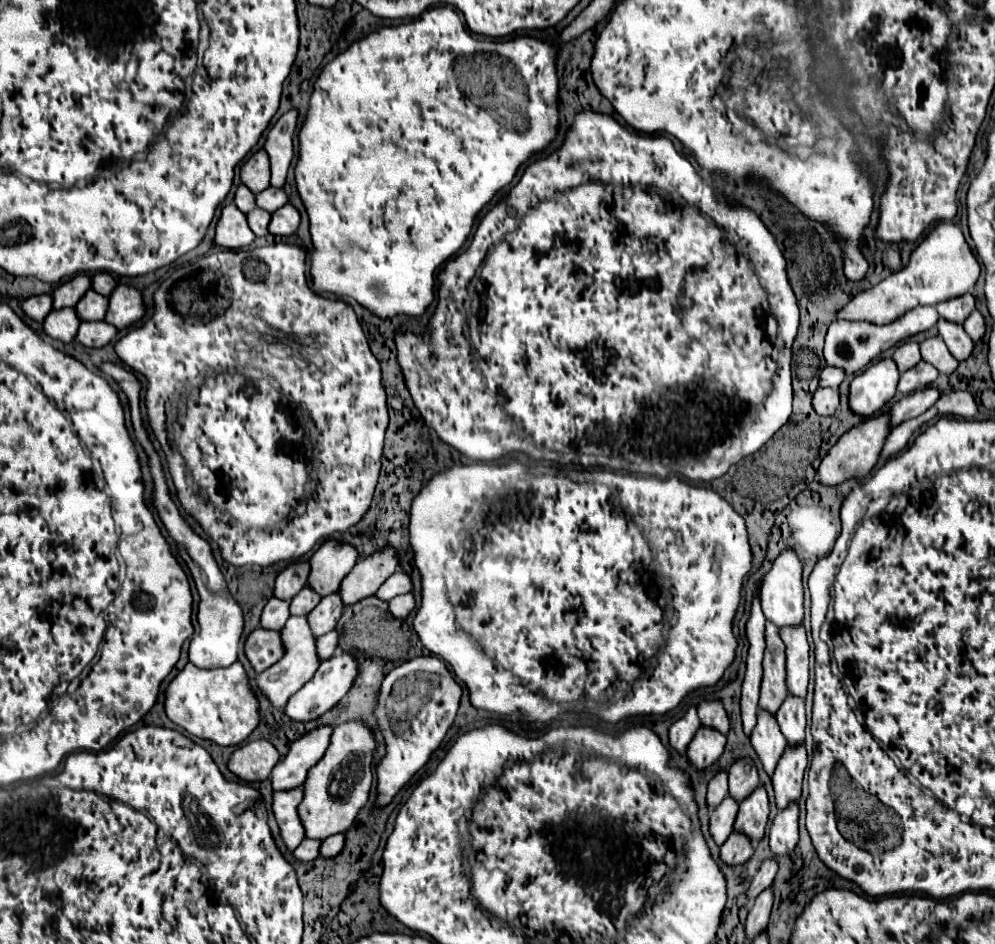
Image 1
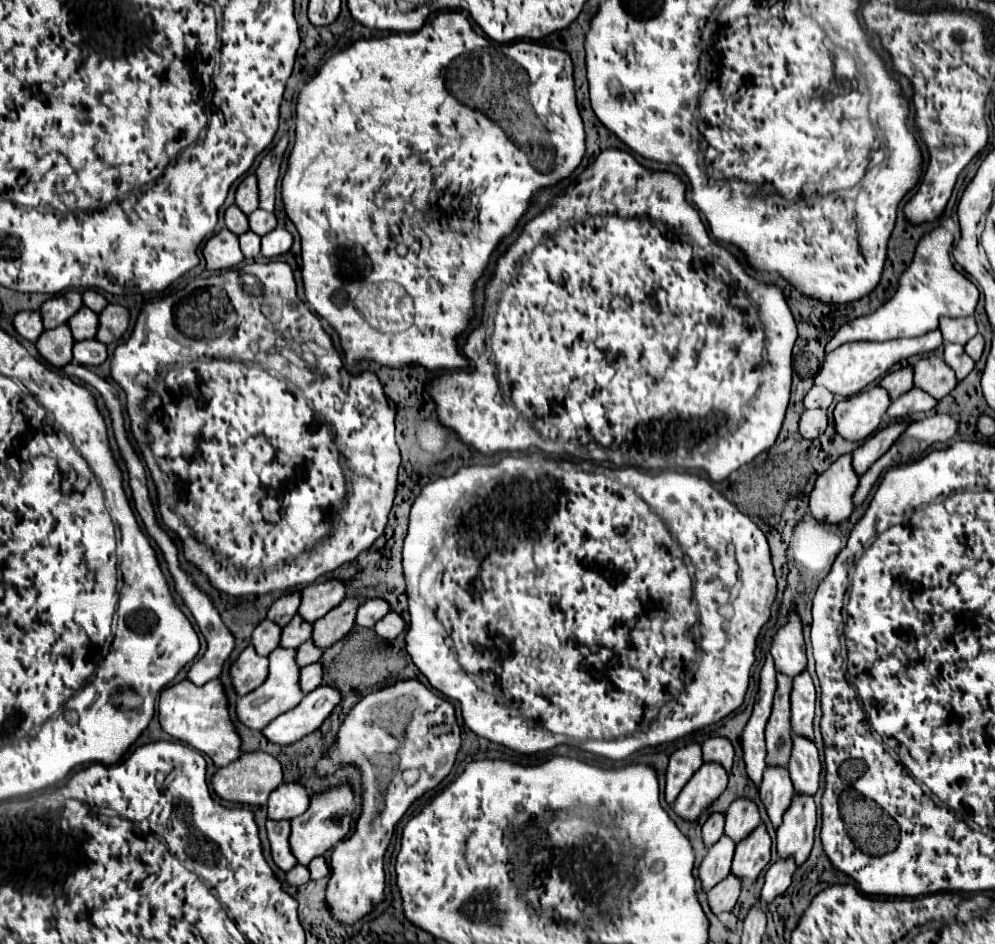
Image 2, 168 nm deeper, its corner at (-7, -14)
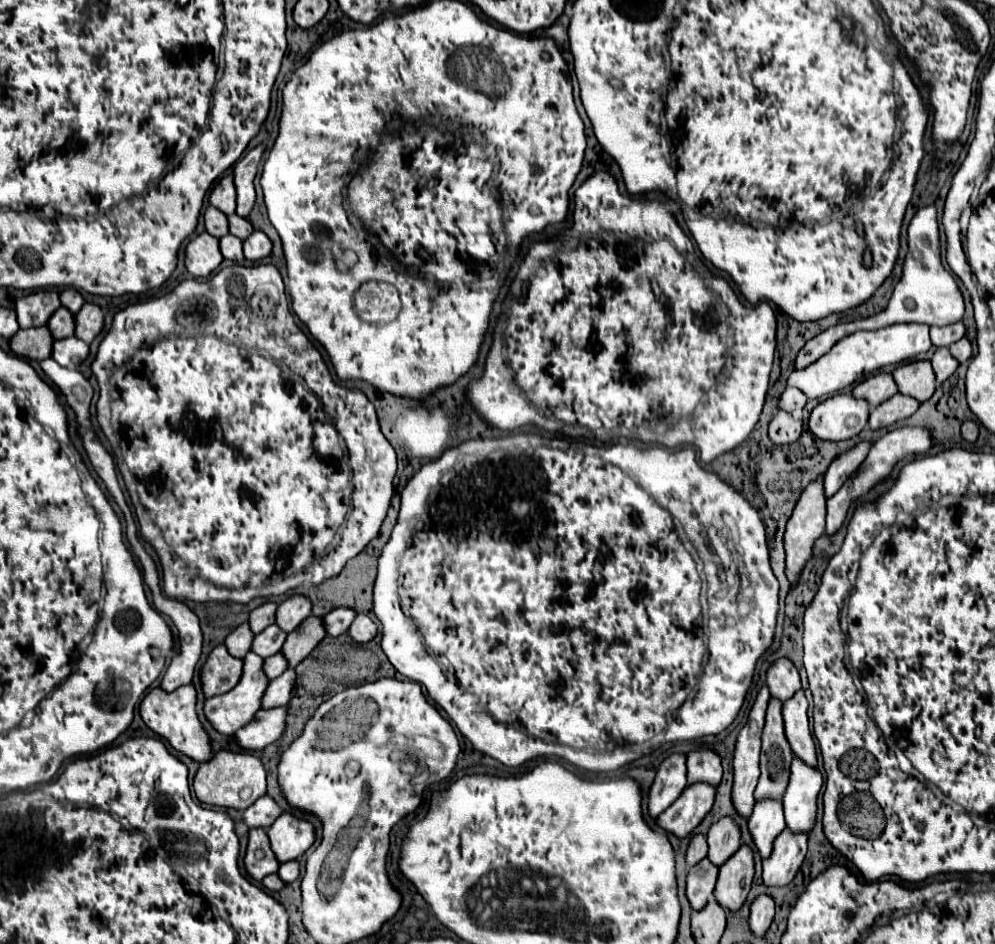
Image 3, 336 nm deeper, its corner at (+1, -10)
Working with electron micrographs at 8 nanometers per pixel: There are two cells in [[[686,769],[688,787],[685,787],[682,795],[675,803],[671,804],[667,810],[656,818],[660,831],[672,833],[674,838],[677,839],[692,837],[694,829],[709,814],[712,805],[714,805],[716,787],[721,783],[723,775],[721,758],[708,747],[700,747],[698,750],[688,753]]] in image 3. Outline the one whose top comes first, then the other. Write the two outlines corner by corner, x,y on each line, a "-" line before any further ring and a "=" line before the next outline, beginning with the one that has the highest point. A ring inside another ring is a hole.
700,747
686,756
687,786
696,783
707,783
708,786
718,787
722,780
721,758
714,750
=
707,783
685,787
680,798
656,818
660,831
672,833
677,839
692,837
694,829
709,814
715,797
716,788

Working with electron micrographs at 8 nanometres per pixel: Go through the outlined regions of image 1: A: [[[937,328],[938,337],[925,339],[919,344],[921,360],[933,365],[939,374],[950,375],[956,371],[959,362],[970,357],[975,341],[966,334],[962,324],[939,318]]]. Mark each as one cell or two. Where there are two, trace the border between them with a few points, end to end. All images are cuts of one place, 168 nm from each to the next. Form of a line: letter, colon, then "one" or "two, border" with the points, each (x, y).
A: two, border (939, 335), (945, 346), (959, 361)

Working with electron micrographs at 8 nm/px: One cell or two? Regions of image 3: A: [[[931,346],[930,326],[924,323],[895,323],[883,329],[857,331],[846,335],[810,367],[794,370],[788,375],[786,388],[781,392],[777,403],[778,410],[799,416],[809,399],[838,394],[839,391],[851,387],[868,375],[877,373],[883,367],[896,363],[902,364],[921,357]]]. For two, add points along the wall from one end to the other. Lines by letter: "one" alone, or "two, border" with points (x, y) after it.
A: two, border (786, 388), (795, 387), (808, 399)

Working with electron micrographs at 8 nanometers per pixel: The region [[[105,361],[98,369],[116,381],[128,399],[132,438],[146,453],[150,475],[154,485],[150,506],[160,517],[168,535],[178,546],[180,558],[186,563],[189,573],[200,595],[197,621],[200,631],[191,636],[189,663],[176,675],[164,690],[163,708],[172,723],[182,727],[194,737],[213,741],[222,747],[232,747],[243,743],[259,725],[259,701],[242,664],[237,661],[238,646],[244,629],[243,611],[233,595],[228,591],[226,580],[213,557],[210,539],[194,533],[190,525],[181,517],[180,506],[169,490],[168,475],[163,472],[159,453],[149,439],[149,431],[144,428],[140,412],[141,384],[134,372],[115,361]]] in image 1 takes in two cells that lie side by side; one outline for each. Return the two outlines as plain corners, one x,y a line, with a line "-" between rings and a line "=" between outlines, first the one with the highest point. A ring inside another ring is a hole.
105,361
98,365
98,369
116,381
120,389
124,391
124,395
128,399
128,407
130,412
130,422
132,429
132,438
138,443
146,453
148,465
150,465
150,475
154,485
154,493
152,493
150,506
154,513
160,517
162,525
164,525
168,535
174,539
174,543
178,546
178,553
180,558
186,563
189,573
198,589
200,595
199,611
197,613
197,621
200,626
200,631
191,636
189,654
189,663
199,669
213,669
218,667
229,667
235,663
238,658
238,646
242,638
242,630
244,629
243,611
239,607
238,602
233,599
233,595
228,591
226,580
223,572
220,569
213,557
212,548
210,546
210,539
194,533
190,525
181,517
180,506
173,494
169,490
167,478
168,475
163,472
161,458
159,453
153,447
149,439
149,431
144,428
143,416
140,412
139,401
141,397
141,384
136,378
134,372
129,368
115,361
=
236,660
229,667
199,669
192,663
187,663
164,690
163,708
172,723
182,727
194,737
213,741
222,747
232,747
243,743
252,731
259,725
259,701
254,688
249,684
249,677
242,664

